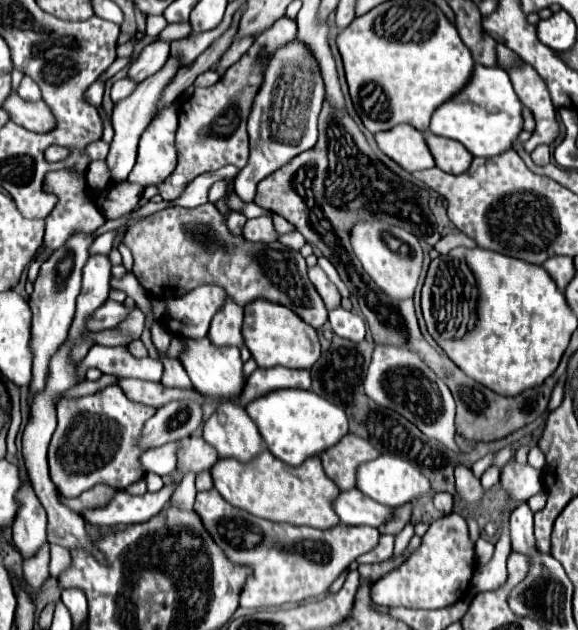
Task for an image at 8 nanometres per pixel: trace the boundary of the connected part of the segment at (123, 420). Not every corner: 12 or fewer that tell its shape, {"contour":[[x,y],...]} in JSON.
{"contour":[[117,385],[61,399],[49,445],[65,497],[125,489],[157,409]]}

